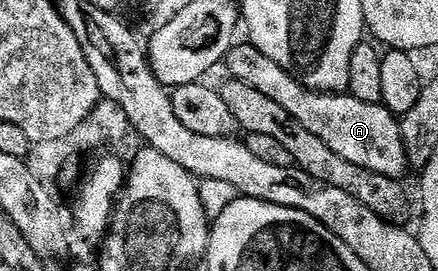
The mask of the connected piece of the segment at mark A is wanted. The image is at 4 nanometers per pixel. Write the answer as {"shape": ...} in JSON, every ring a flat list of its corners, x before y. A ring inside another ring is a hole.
{"shape":[[247,42,233,43,226,57,227,68,227,75,231,79,246,82,246,86,250,86,252,89,260,91,261,94,266,94,266,98,278,102,278,106,282,106,282,110,286,110,286,114,290,114,290,118,294,122,298,122,298,126,303,126,306,130,310,130,310,134,322,138,322,142,326,142,326,146,330,146,330,150,334,150,334,154,346,158,346,162,354,162,354,166,363,166,365,170,374,170,374,174,386,174,386,178,394,178,398,181,403,181,404,175,409,175,410,169,406,158,406,146,402,142,400,133,400,121,389,108,384,107,383,103,371,104,362,102,350,94,310,90,299,84,289,72,282,70,282,66,278,66,278,62,266,58,266,54,262,54,253,44]]}

